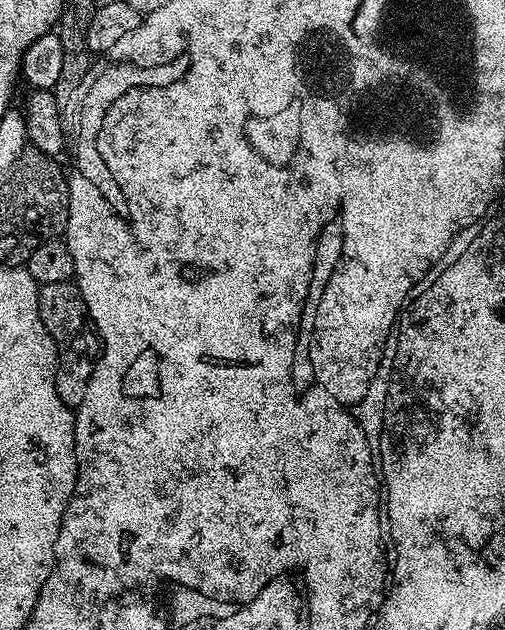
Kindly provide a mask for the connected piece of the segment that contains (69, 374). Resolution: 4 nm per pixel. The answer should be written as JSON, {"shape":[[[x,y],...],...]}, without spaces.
{"shape":[[[77,283],[41,284],[38,288],[38,312],[40,321],[44,321],[44,329],[48,329],[58,349],[58,368],[54,374],[56,393],[60,393],[60,401],[64,401],[64,405],[77,409],[80,401],[84,401],[84,393],[88,393],[88,381],[100,354],[98,333],[90,322],[90,314],[86,312],[86,302]]]}

